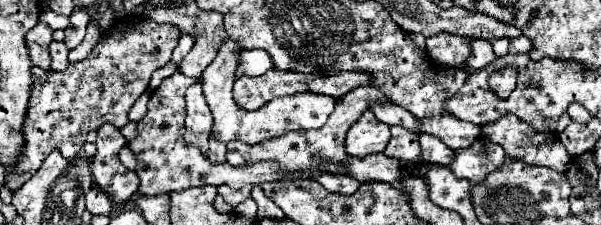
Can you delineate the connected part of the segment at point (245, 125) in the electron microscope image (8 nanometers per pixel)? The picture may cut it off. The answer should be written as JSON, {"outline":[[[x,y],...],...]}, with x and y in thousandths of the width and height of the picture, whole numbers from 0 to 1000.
{"outline":[[[379,169],[366,222],[356,276],[339,311],[336,373],[339,373],[339,427],[346,444],[346,471],[356,516],[356,578],[363,587],[363,622],[409,622],[409,640],[433,640],[439,622],[449,622],[456,604],[469,604],[473,587],[486,578],[519,578],[536,569],[552,507],[559,444],[552,427],[529,427],[529,418],[496,418],[496,427],[473,427],[469,444],[449,444],[449,462],[436,471],[429,498],[413,498],[393,471],[386,444],[386,373],[393,356],[393,267],[399,258],[403,204],[393,196],[386,169]]]}

